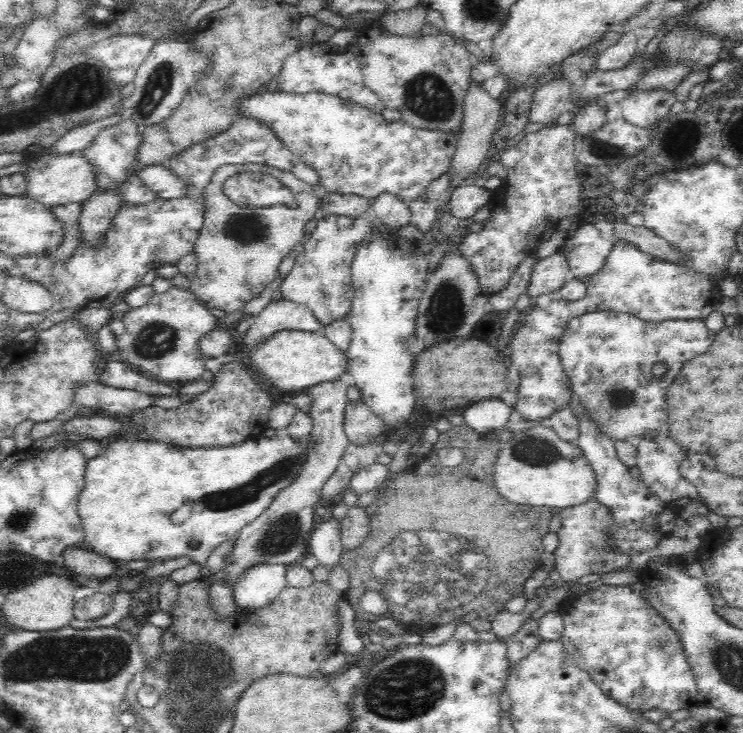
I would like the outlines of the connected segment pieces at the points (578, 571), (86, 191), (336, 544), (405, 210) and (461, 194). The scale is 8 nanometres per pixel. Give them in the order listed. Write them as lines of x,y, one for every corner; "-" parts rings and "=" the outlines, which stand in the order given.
591,498
580,504
563,508
559,514
561,528
557,532
559,544
554,554
554,569
562,579
572,582
586,574
603,575
627,568
630,558
607,551
607,526
611,523
608,509
=
81,151
64,156
38,155
28,164
25,176
27,187
24,196
47,209
66,206
70,202
84,203
95,190
95,173
92,172
91,164
82,156
=
331,518
316,526
308,546
309,552
314,555
318,564
328,572
332,572
340,565
341,554
345,551
342,546
339,521
=
382,193
374,199
371,205
376,220
385,224
389,229
396,231
410,222
411,212
409,211
409,205
398,200
397,196
=
469,182
468,185
456,187
450,197
452,215
458,218
471,218
482,206
489,205
492,199
491,191

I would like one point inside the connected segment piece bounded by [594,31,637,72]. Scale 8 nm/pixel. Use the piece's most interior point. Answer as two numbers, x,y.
617,56

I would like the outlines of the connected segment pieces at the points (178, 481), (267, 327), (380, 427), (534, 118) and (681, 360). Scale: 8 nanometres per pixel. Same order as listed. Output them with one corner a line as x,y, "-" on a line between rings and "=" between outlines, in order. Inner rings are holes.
289,435
282,440
278,440
275,436
271,438
260,436
255,440
250,439
242,442
242,444
232,445
230,448
174,447
166,443
161,443
160,441
154,441
151,438
136,441
118,439
114,442
108,442
106,446
101,447
96,456
86,461
84,467
84,486
82,492
80,492
77,504
78,516
80,520
82,520
82,528
84,528
84,536
86,536
84,544
98,555
106,556
106,558
110,558
110,560
126,560
126,562
128,562
128,560
154,560
158,562
180,558
180,556
187,556
192,563
202,566
202,572
200,572
200,574
201,576
205,576
208,574
205,562
212,550
220,546
223,542
233,540
244,526
256,520
256,517
260,516
260,514
268,508
268,505
280,490
286,488
292,480
295,479
300,460
302,460
305,455
304,449
305,440
296,442
292,440
-
184,504
190,506
189,517
180,524
172,524
172,522
170,522
170,516
172,516
180,506
184,506
=
286,299
270,301
269,304
252,319
250,328
241,343
252,348
257,342
279,330
303,330
304,332
322,332
314,314
303,305
=
361,401
348,402
344,418
344,430
349,444
368,444
383,436
386,427
=
562,77
535,89
528,111
528,122
543,129
558,125
558,118
564,112
575,112
577,107
571,101
569,81
=
590,312
573,319
567,325
560,340
559,355
578,405
587,412
599,431
615,443
628,438
652,437
660,432
669,415
665,402
667,389
676,380
684,363
708,352
716,335
716,332
708,330
702,319
648,323
625,313
-
656,361
668,364
668,374
660,380
651,373

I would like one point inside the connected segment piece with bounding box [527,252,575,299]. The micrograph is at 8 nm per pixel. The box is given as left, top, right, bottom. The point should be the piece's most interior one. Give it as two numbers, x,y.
551,274

